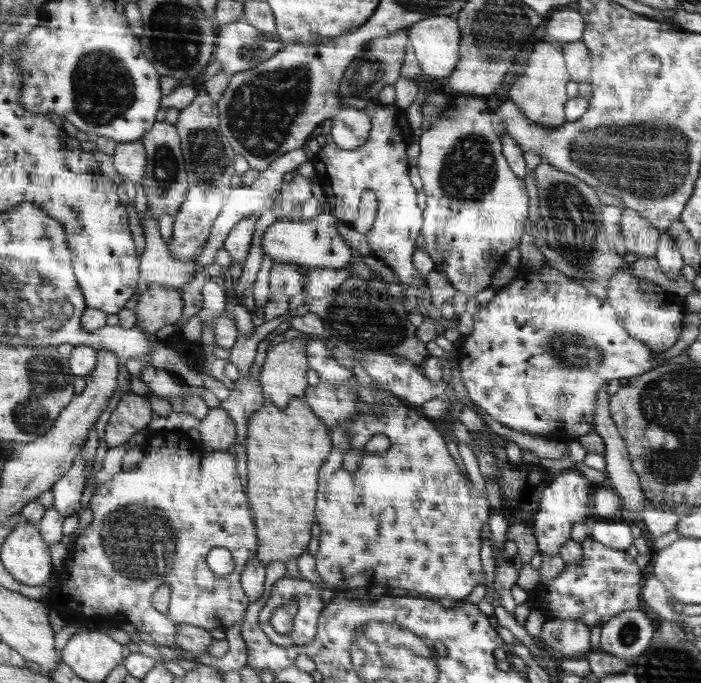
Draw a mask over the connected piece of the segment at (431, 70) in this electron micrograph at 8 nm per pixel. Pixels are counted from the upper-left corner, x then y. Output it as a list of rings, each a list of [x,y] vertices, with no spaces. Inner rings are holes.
[[[432,16],[408,29],[409,45],[415,50],[423,74],[444,78],[454,72],[460,34],[456,22],[449,16]]]

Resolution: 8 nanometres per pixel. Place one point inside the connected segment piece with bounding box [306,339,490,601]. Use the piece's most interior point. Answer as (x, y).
(406, 518)

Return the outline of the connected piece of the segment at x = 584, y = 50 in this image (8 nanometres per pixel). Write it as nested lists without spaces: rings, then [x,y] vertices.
[[[581,40],[576,42],[561,43],[566,70],[570,81],[586,83],[593,74],[593,59],[590,50]]]

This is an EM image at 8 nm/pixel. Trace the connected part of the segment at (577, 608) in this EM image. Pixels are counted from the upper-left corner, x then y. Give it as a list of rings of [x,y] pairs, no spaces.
[[[590,537],[582,540],[582,558],[577,564],[565,564],[564,570],[552,581],[539,582],[528,591],[527,602],[534,602],[534,608],[545,616],[546,621],[557,618],[582,620],[590,631],[594,626],[602,628],[611,617],[624,610],[638,610],[642,592],[642,572],[636,562],[624,552],[604,546]]]

